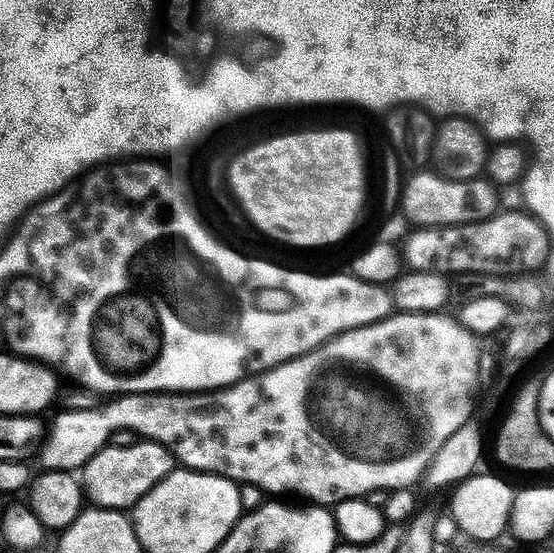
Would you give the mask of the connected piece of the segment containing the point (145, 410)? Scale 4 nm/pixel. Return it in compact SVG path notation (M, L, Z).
M127 394L116 400L109 400L106 406L93 406L90 410L69 410L54 420L48 427L47 437L39 451L42 471L58 470L59 472L81 472L89 461L96 459L120 430L130 430L138 439L149 440L153 434L152 394Z

